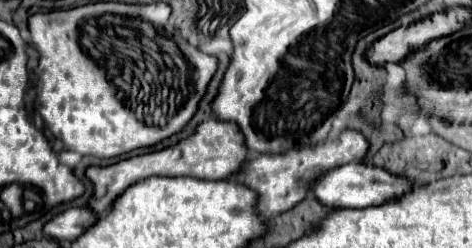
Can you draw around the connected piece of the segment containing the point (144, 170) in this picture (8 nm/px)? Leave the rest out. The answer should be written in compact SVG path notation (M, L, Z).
M205 119L197 125L195 133L189 137L181 139L179 143L165 147L161 151L145 153L145 155L135 155L129 159L123 159L115 165L107 167L87 167L85 175L93 185L93 199L85 207L89 207L93 213L107 213L113 199L123 193L129 185L153 177L153 175L165 175L165 177L195 177L195 179L227 179L231 173L239 173L243 161L247 157L247 149L243 143L243 135L235 123L221 123L211 119Z

